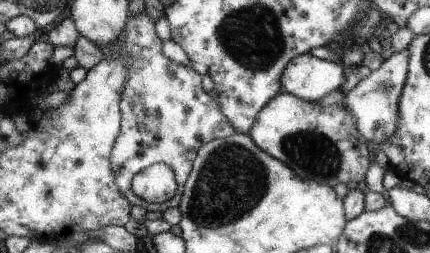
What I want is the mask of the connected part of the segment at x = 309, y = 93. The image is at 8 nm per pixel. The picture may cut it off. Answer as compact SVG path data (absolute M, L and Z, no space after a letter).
M311 53L299 54L284 69L282 90L316 102L340 87L347 74L342 64L320 59Z

